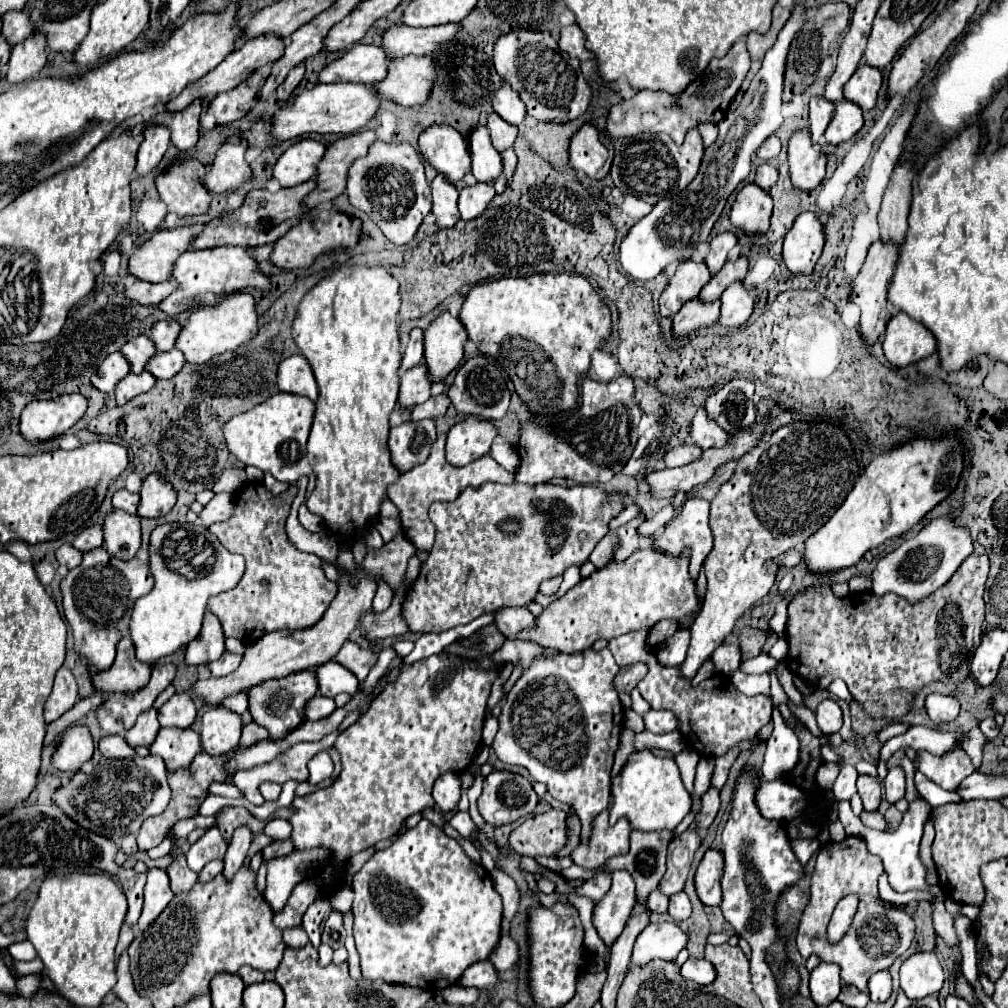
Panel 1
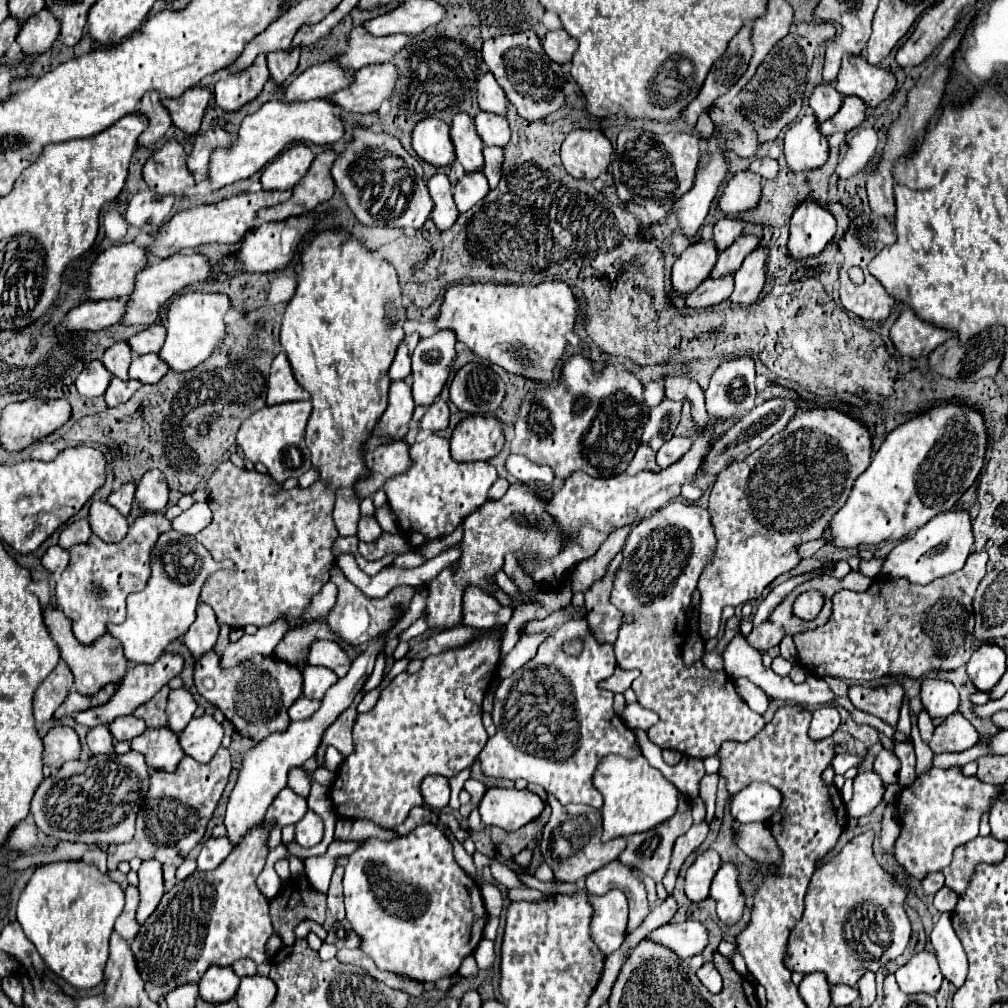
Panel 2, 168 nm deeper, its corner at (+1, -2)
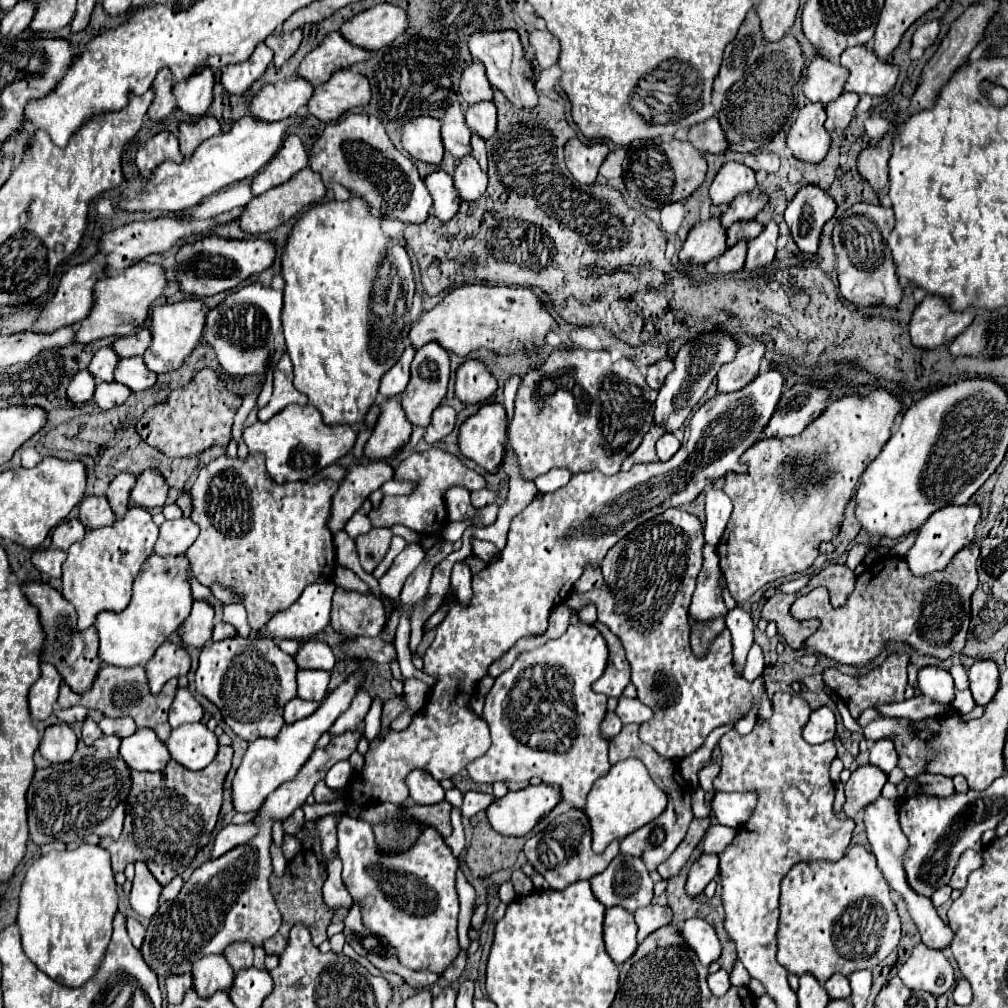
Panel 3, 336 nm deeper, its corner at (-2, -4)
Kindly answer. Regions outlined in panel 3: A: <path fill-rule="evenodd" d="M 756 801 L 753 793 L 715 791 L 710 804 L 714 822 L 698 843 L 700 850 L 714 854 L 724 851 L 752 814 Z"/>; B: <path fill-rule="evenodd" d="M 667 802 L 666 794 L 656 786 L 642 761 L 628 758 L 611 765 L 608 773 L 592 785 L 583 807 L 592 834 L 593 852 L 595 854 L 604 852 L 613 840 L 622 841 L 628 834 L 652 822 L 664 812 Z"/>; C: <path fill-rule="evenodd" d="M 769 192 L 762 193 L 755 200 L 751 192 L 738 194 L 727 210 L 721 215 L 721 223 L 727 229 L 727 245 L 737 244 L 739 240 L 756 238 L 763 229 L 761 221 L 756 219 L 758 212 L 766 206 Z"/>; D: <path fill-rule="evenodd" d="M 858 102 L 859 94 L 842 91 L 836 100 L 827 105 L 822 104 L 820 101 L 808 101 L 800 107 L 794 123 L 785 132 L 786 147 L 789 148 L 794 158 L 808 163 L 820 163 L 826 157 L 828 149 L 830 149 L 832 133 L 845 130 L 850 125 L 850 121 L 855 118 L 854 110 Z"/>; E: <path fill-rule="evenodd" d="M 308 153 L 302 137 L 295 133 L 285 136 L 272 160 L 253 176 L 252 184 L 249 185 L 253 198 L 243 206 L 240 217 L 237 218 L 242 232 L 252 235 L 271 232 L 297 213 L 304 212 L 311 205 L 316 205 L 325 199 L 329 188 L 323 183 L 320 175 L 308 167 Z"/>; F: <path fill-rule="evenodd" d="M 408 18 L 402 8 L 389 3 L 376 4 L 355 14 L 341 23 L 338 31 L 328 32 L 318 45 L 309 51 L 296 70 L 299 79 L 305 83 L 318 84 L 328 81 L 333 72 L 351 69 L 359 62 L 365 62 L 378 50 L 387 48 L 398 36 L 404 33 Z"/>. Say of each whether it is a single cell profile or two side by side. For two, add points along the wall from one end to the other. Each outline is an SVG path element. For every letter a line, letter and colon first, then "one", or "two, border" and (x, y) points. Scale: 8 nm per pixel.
A: two, border (714, 822), (727, 826), (739, 830)
B: one
C: two, border (755, 219), (738, 220), (727, 229)
D: two, border (825, 105), (826, 117), (824, 126), (831, 133)
E: two, border (307, 167), (303, 167), (286, 181), (274, 185), (253, 197)
F: two, border (337, 32), (350, 43), (361, 47), (371, 54)

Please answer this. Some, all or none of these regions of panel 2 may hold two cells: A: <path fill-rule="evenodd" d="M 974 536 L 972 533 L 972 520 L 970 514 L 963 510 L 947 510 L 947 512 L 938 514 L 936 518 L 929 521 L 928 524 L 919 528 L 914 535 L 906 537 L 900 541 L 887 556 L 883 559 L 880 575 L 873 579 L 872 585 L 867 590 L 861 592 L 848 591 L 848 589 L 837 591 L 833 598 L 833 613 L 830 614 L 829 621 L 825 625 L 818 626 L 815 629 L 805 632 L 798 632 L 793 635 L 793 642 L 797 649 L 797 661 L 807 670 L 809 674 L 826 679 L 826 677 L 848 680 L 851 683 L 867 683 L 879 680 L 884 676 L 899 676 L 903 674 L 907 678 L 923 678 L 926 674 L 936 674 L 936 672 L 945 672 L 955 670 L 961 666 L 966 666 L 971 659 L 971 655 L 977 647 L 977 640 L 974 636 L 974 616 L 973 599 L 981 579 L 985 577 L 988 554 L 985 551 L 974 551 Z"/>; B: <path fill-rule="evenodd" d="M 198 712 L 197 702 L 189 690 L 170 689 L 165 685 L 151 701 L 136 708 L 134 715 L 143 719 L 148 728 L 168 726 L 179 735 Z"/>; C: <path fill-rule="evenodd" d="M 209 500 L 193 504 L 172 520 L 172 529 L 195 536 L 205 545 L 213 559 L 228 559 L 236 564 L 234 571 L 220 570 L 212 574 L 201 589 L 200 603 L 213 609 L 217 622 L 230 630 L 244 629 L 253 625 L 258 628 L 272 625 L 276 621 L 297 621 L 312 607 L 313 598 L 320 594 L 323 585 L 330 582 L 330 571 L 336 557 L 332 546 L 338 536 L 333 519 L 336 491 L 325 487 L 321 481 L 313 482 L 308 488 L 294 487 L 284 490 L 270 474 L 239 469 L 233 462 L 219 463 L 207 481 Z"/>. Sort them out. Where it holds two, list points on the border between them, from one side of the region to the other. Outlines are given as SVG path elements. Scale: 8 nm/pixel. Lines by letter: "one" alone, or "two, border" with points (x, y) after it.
A: two, border (973, 550), (959, 569), (937, 577), (925, 584), (913, 584), (905, 578), (879, 576)
B: two, border (170, 689), (165, 705), (167, 725)
C: two, border (208, 502), (208, 507), (212, 512), (211, 521), (194, 535)

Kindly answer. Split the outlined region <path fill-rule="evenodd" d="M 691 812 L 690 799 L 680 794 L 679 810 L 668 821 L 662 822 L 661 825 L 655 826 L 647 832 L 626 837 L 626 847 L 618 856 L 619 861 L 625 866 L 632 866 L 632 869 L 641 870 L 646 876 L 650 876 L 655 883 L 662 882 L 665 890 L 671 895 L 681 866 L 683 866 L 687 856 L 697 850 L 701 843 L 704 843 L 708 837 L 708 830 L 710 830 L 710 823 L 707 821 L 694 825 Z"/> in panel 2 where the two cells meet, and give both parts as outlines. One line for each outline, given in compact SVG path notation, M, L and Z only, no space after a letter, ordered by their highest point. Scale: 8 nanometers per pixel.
M680 794L679 810L668 821L662 822L661 825L655 826L647 832L626 837L626 847L618 856L619 861L625 866L632 866L632 869L641 870L646 876L650 876L655 883L662 882L665 873L670 870L672 851L677 838L694 825L691 812L690 799Z
M704 821L701 824L691 826L685 834L677 838L672 851L670 870L665 873L662 880L662 884L669 895L675 888L681 866L683 866L687 856L697 850L701 843L704 843L708 837L708 830L710 830L710 823Z

